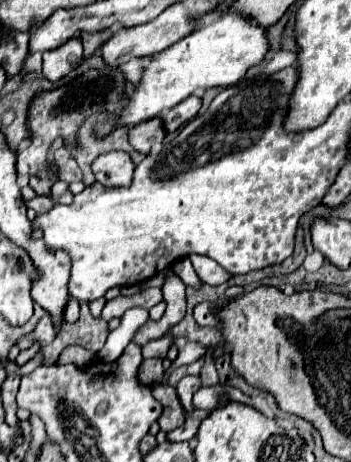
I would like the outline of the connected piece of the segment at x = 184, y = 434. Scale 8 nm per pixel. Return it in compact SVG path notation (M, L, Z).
M193 410L193 414L187 418L187 422L185 422L181 428L177 428L177 430L173 430L173 432L167 434L169 440L171 440L171 442L191 440L191 438L195 436L195 432L197 432L197 424L201 424L201 420L203 420L207 414L209 414L209 410Z

